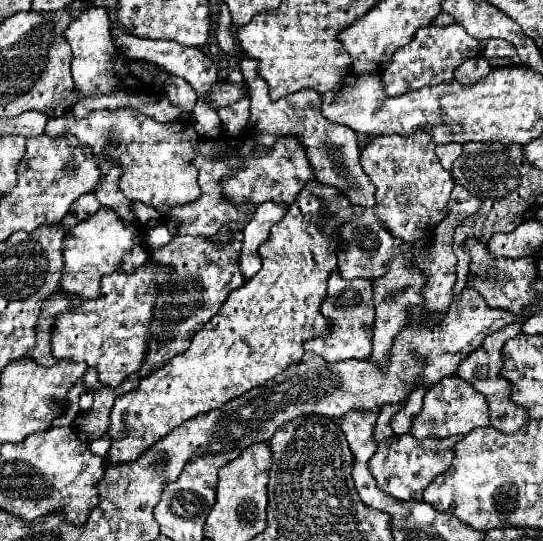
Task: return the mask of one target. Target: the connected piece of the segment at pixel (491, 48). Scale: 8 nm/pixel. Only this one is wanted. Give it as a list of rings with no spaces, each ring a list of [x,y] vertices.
[[[487,39],[480,42],[481,46],[479,47],[480,55],[490,60],[491,58],[504,58],[507,57],[512,60],[515,66],[523,66],[521,64],[521,59],[519,58],[515,47],[503,39]]]

